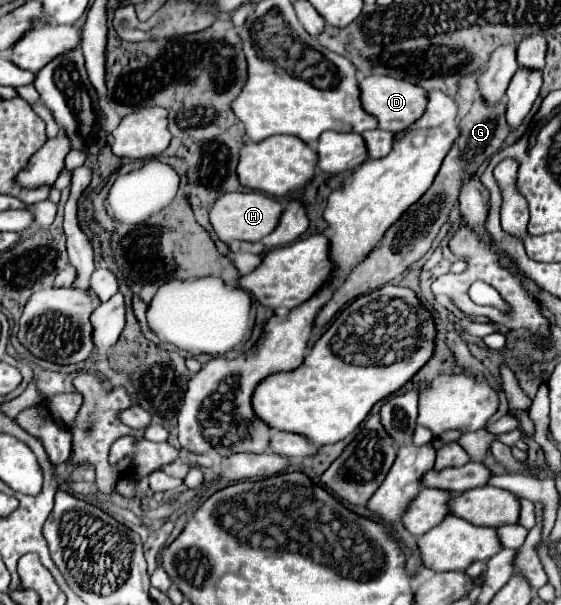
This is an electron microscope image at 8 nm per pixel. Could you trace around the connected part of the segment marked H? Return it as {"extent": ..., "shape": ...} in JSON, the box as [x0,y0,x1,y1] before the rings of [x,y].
{"extent":[210,191,284,243],"shape":[[[248,191],[248,193],[226,193],[220,197],[212,211],[210,211],[210,223],[214,225],[214,231],[220,241],[230,243],[230,241],[260,241],[268,233],[272,233],[278,225],[280,213],[284,211],[282,203],[276,201],[274,197],[268,197],[258,191]]]}

